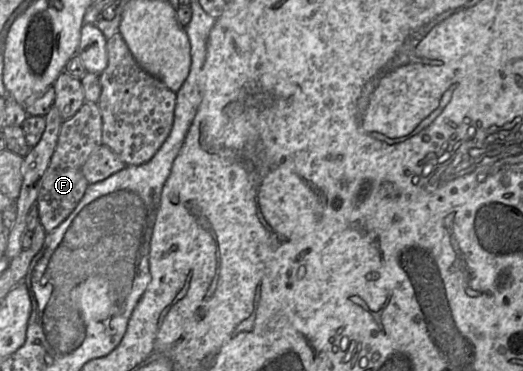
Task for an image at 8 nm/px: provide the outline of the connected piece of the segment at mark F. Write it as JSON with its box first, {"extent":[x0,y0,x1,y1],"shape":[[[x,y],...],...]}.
{"extent":[37,102,102,233],"shape":[[[85,102],[71,118],[62,122],[55,151],[37,194],[39,223],[48,233],[58,227],[75,209],[89,183],[82,168],[90,155],[102,145],[102,117],[97,103]]]}

